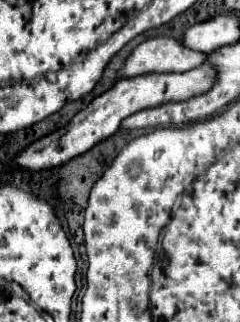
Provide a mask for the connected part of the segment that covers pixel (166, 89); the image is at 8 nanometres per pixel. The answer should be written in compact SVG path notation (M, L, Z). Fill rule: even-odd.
M204 63L202 67L196 67L192 71L184 71L184 73L148 73L148 75L118 79L106 93L98 95L82 111L78 111L66 127L38 139L30 147L26 147L16 157L16 165L24 167L28 171L58 167L58 165L70 161L72 157L86 153L96 143L114 135L120 129L122 121L126 117L130 117L132 113L138 113L140 109L160 107L160 105L172 103L172 101L186 101L190 97L202 95L204 91L214 87L214 83L216 83L216 69L208 63Z

